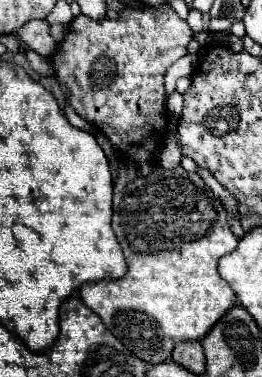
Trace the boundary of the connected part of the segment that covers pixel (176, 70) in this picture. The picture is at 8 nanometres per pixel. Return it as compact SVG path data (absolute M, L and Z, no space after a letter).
M185 55L179 61L175 61L175 65L169 67L169 71L165 75L165 91L167 91L165 99L167 101L169 101L171 93L175 91L175 81L179 77L191 77L193 71L195 71L195 67L197 67L197 57L195 55Z

